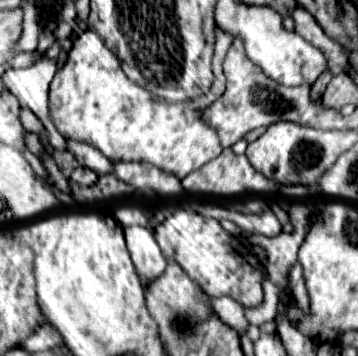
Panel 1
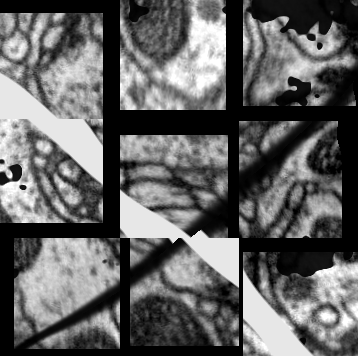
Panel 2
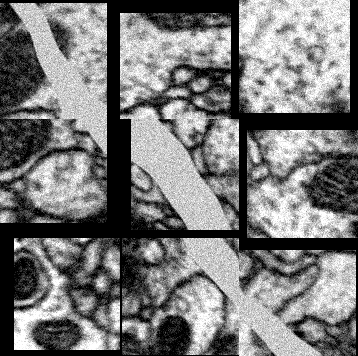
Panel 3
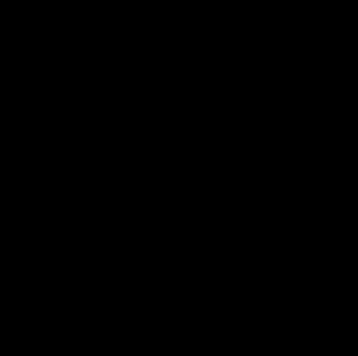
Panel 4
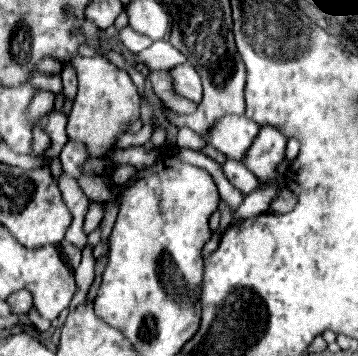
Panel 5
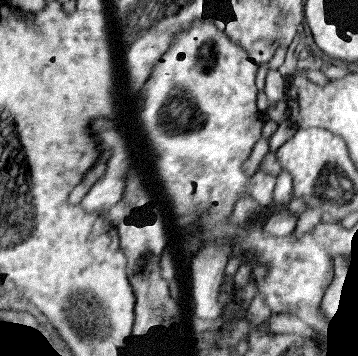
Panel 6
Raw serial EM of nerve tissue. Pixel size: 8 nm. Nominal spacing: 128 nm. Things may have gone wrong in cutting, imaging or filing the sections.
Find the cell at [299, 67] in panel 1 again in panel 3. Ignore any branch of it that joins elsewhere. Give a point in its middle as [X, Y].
[344, 280]

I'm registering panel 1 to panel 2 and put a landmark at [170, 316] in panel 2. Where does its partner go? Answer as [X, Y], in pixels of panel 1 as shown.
[188, 306]

